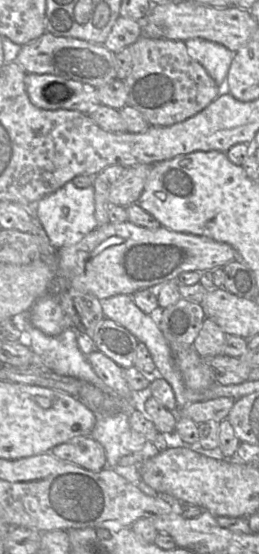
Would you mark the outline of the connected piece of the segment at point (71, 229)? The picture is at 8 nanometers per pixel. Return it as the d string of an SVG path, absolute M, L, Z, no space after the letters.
M69 181L55 192L40 199L34 209L31 209L31 214L40 221L52 246L56 249L72 246L98 227L94 214L94 196L93 185L87 188L78 188L72 181Z

